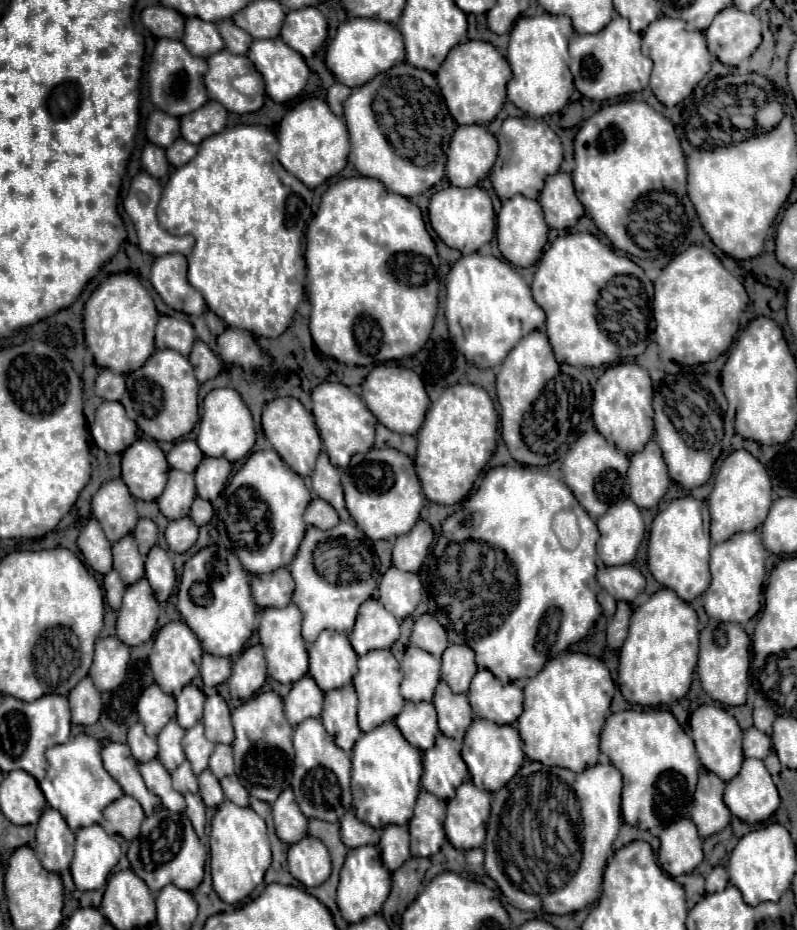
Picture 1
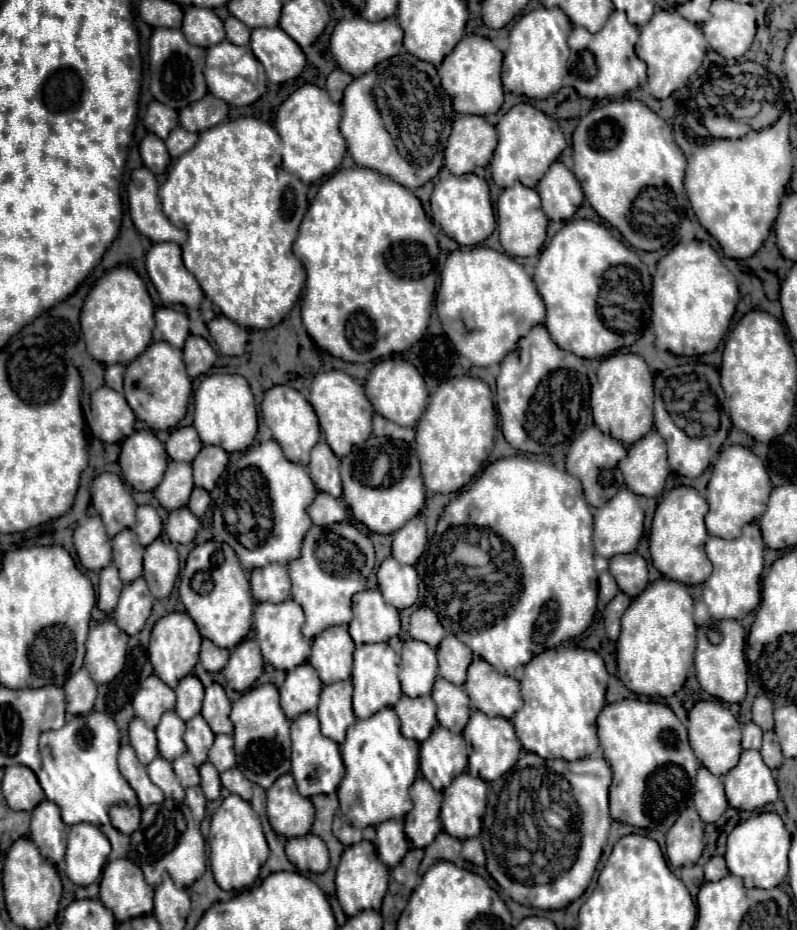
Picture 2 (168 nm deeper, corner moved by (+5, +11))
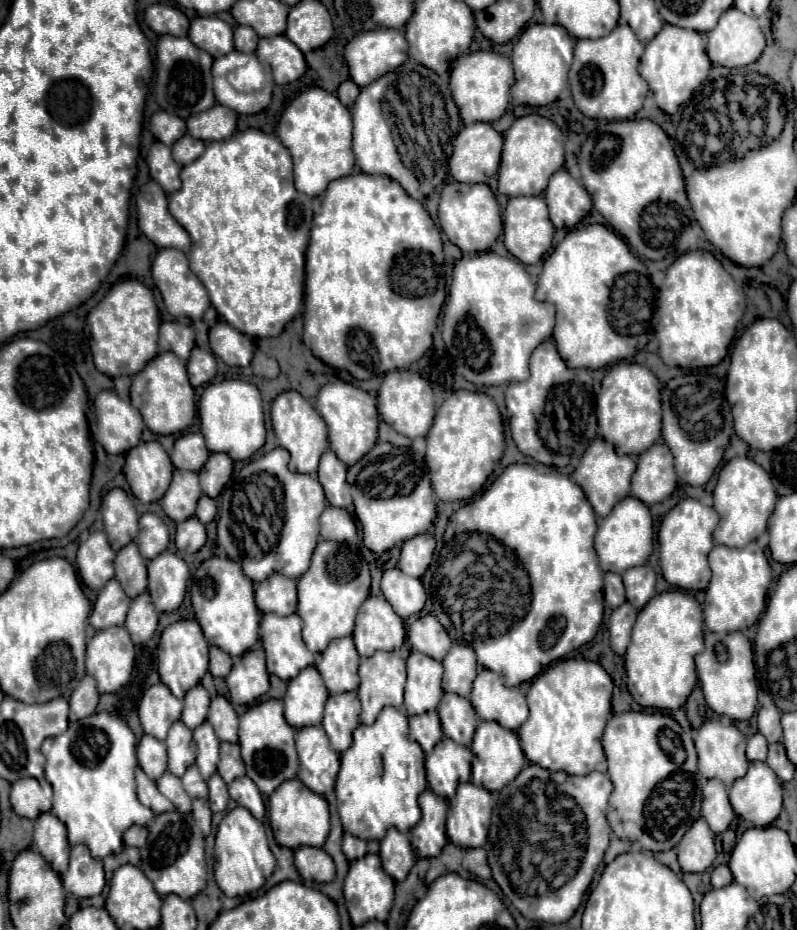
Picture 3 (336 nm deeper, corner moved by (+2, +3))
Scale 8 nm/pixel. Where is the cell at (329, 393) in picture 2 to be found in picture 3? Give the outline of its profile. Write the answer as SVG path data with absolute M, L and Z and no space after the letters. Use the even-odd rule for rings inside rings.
M344 381L326 383L318 393L316 409L328 425L330 449L336 453L336 457L342 463L346 463L346 465L356 463L378 441L378 409L376 409L376 397L372 397L370 393L358 389L350 383L344 383Z

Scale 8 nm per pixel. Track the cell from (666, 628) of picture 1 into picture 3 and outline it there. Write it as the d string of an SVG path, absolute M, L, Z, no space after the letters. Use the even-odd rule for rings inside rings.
M675 590L658 593L638 613L626 651L628 691L642 707L678 709L696 687L694 657L704 649L702 609L694 595Z

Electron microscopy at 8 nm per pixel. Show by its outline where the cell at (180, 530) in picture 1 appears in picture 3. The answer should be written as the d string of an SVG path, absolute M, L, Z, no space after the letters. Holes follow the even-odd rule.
M192 517L192 519L186 519L184 523L178 523L176 527L176 539L174 539L178 551L182 553L196 553L202 549L202 545L206 543L206 529L204 525Z

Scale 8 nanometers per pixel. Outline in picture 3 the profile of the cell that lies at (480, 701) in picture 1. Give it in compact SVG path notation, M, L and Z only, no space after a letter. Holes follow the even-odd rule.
M482 669L474 679L470 695L476 713L484 721L496 721L500 727L516 731L528 717L526 697L518 687L506 687L494 671Z

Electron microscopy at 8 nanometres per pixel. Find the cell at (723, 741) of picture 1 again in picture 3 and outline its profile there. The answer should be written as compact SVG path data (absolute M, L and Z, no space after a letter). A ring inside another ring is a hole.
M708 719L694 735L696 751L698 751L698 767L700 775L706 779L718 779L726 787L730 787L738 777L744 777L748 771L746 759L746 737L738 731L736 725L726 725L718 719Z

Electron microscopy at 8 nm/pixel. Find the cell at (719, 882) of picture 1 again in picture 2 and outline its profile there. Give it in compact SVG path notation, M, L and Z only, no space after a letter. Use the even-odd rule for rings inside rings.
M711 857L705 865L705 881L717 881L717 879L723 879L725 875L729 873L727 865L725 865L725 859L723 857Z

